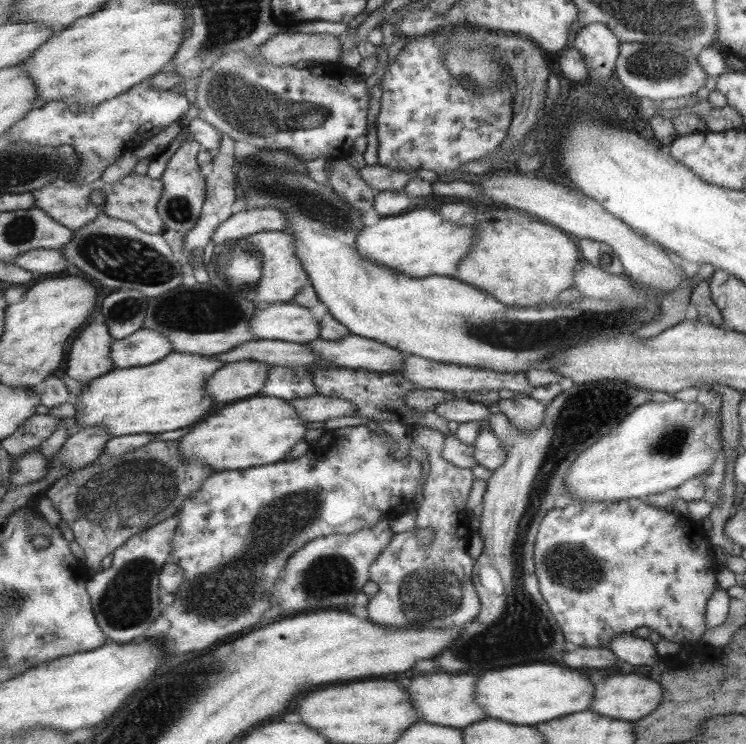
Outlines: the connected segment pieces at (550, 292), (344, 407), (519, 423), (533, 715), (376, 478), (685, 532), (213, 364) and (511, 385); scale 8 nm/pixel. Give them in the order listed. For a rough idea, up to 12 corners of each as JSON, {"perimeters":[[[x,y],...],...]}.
{"perimeters":[[[478,212],[454,277],[506,306],[558,305],[581,258],[525,212]],[[316,394],[292,401],[309,422],[354,417],[356,403]],[[529,394],[496,405],[524,434],[535,432],[547,406]],[[524,664],[478,676],[490,718],[534,727],[586,710],[576,670]],[[368,426],[215,472],[180,510],[173,654],[274,610],[290,558],[417,508]],[[634,498],[549,510],[539,589],[566,640],[701,640],[701,521]],[[176,351],[85,386],[76,418],[114,437],[192,427],[220,408],[215,356]],[[406,354],[402,375],[462,394],[529,392],[522,371],[482,370]]]}

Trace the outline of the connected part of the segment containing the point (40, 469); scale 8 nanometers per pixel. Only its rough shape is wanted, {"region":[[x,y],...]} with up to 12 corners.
{"region":[[41,449],[14,460],[11,482],[16,486],[40,482],[50,471]]}

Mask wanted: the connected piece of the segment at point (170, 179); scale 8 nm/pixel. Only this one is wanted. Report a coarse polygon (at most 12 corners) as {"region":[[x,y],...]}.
{"region":[[185,141],[162,176],[158,211],[168,228],[190,234],[209,182],[202,143]]}

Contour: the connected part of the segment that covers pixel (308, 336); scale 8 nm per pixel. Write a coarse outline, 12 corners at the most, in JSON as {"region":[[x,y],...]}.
{"region":[[293,301],[260,309],[250,324],[262,340],[322,338],[315,308]]}

